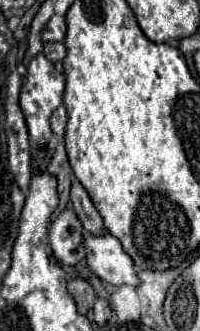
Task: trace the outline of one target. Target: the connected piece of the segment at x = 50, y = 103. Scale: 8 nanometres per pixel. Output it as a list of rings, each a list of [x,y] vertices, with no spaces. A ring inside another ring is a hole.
[[[38,53],[30,65],[32,73],[24,79],[22,91],[19,96],[19,106],[24,111],[26,117],[26,125],[28,125],[28,133],[30,139],[36,143],[36,147],[44,147],[48,145],[48,141],[52,139],[52,129],[50,129],[50,115],[52,111],[62,103],[62,95],[64,95],[64,75],[60,71],[56,71],[54,63],[48,61],[42,53]]]

